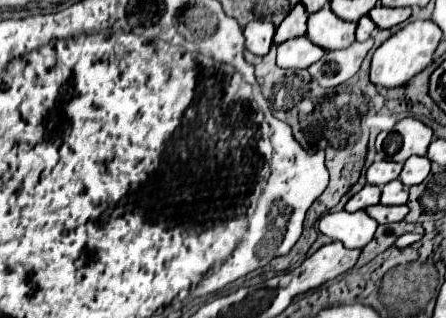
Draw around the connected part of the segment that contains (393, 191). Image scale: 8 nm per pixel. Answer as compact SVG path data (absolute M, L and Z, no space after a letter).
M400 179L382 187L382 205L404 205L408 201L408 189L402 185Z

